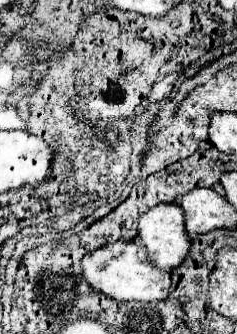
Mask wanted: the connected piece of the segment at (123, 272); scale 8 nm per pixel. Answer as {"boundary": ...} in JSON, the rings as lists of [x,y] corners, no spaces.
{"boundary":[[[109,241],[81,259],[81,277],[95,291],[105,293],[115,301],[161,301],[169,295],[171,275],[169,271],[157,269],[149,261],[145,247],[133,241]]]}

